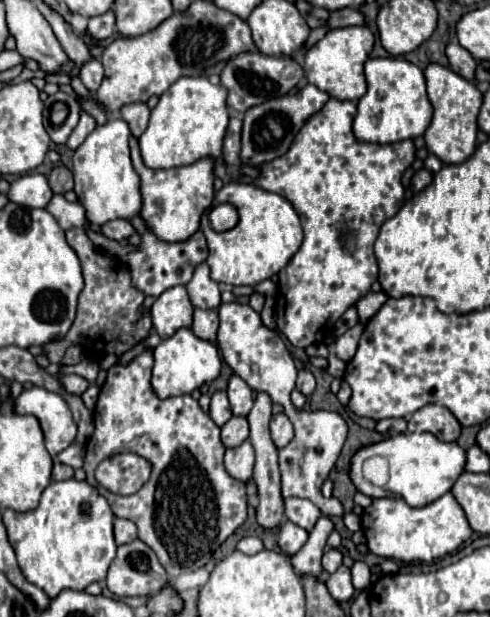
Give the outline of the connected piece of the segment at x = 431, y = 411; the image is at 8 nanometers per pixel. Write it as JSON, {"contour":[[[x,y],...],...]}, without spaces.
{"contour":[[[426,405],[420,411],[416,411],[410,421],[408,421],[408,431],[410,433],[420,433],[428,431],[436,435],[440,441],[456,441],[460,437],[460,423],[458,419],[440,405]]]}

